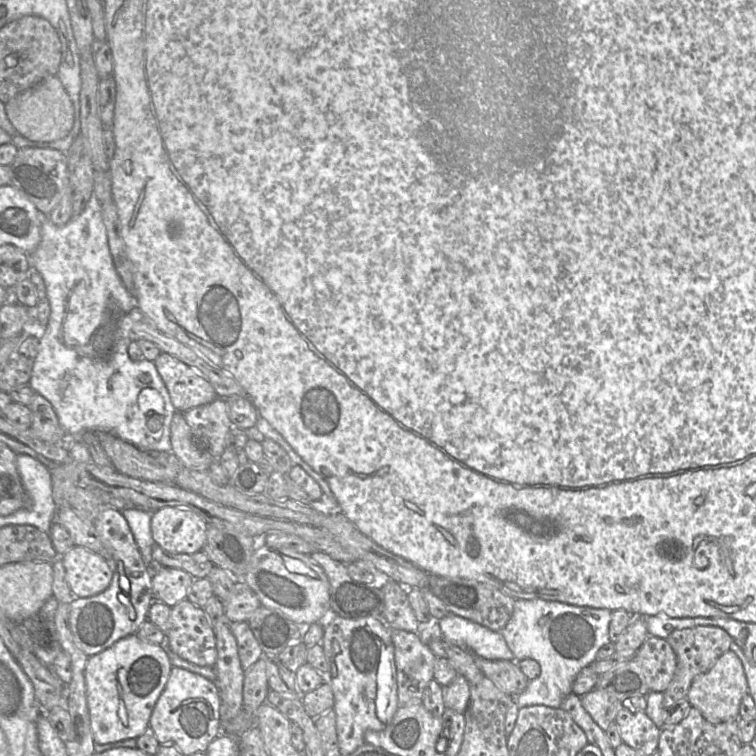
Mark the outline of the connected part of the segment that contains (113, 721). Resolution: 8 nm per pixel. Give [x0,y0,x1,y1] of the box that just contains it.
[85,634,172,744]

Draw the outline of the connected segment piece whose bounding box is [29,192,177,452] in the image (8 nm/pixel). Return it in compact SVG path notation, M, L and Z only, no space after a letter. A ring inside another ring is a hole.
M94 192L83 212L79 216L72 217L70 221L63 226L55 225L47 216L43 216L41 241L35 251L30 254L30 261L32 270L37 271L42 276L46 285L47 299L50 303L50 319L47 327L41 329L39 333L39 349L34 362L29 386L51 403L57 415L59 424L65 431L67 437L75 437L83 431L106 431L133 444L144 452L171 452L171 422L177 411L171 402L169 392L161 376L157 372L155 363L146 359L134 362L129 357L128 347L130 342L134 339L132 322L129 314L137 306L137 299L128 292L115 269L109 249L106 227L103 223L102 205ZM146 388L156 389L164 400L163 427L158 432L151 432L147 428L148 417L141 412L138 406L138 396L140 392Z

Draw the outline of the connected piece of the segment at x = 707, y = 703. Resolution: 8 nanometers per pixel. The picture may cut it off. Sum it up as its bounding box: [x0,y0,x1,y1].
[687,649,748,724]

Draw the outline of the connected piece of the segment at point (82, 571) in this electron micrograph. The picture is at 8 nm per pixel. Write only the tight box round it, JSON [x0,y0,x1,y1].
[61,545,112,598]

